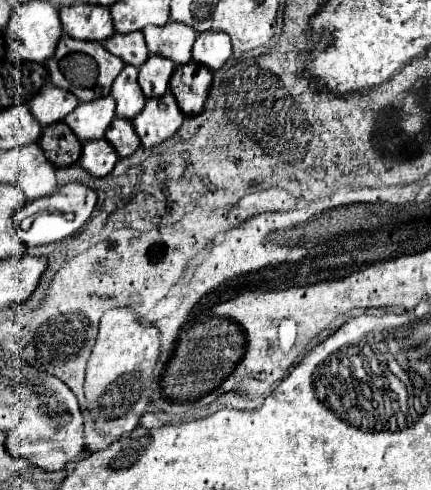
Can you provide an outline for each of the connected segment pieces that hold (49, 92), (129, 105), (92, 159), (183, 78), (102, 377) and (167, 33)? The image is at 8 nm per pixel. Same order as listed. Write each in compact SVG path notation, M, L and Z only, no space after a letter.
M47 85L29 103L31 103L33 117L41 123L41 127L45 127L69 115L79 101L67 89L57 89L53 85Z
M125 65L125 69L113 81L111 95L117 101L117 117L133 119L137 113L141 113L145 105L145 95L137 85L137 67Z
M85 141L79 163L85 171L95 177L105 177L111 173L113 165L117 163L117 151L109 141Z
M189 61L189 65L175 67L169 87L185 115L197 115L203 109L211 87L211 77L213 75L205 69L205 65L193 65L193 61Z
M127 307L111 309L101 317L99 335L87 361L85 375L87 409L97 433L103 437L125 437L137 427L155 389L155 377L151 375L157 359L159 331L153 325L139 323L139 317Z
M167 21L163 27L147 25L143 35L147 39L149 53L163 55L175 63L187 63L191 59L191 47L197 39L197 33L189 29L189 25L181 25L177 21Z

